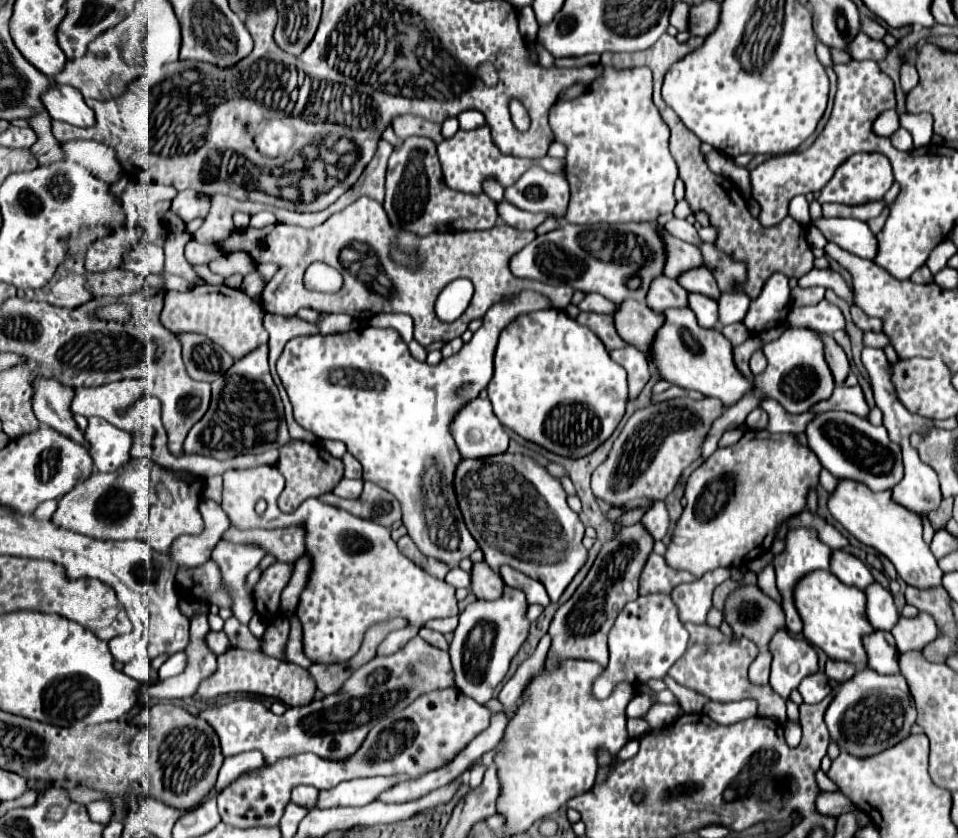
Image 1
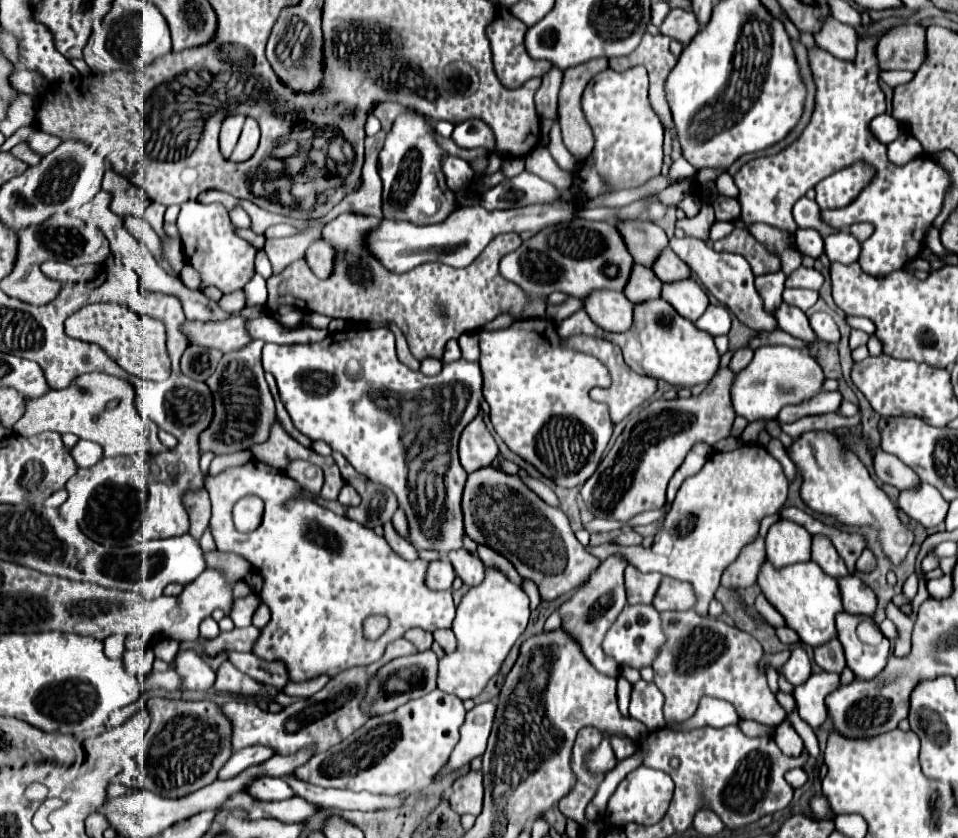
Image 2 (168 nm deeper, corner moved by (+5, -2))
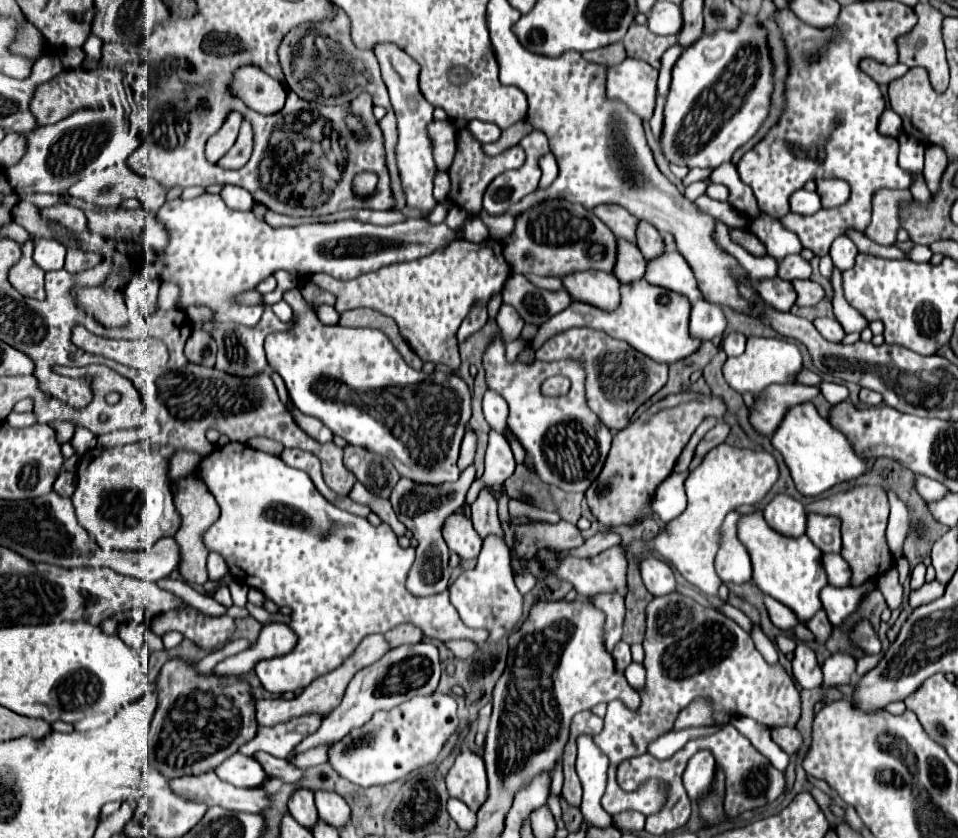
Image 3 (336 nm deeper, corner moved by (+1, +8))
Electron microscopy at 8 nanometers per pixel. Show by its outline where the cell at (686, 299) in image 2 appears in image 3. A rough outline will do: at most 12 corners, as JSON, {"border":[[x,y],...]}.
{"border":[[678,251],[648,261],[646,281],[702,297],[694,271]]}

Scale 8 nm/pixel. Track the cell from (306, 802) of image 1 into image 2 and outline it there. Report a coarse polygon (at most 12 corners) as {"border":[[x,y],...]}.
{"border":[[254,777],[246,793],[258,801],[282,801],[294,791],[282,779]]}

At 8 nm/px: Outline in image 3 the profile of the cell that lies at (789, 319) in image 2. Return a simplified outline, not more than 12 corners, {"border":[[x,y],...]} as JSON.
{"border":[[780,277],[760,281],[758,293],[778,311],[790,311],[796,293]]}

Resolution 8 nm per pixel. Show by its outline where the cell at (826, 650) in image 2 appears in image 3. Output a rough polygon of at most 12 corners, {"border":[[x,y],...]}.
{"border":[[818,611],[806,627],[816,643],[826,645],[832,625],[824,611]]}

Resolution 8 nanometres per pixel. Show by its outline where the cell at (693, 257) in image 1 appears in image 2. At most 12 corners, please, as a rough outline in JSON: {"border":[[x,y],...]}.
{"border":[[650,221],[616,223],[636,263],[652,267],[668,245],[666,233]]}

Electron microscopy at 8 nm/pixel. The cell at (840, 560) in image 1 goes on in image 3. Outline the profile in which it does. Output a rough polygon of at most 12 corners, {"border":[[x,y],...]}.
{"border":[[808,515],[806,535],[822,553],[840,553],[838,517]]}

